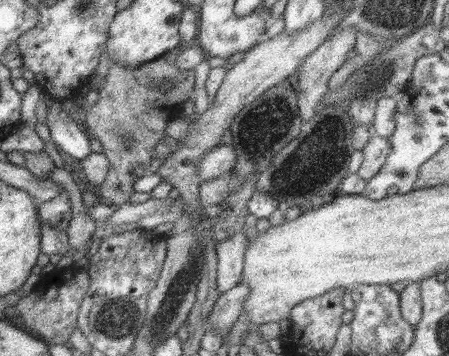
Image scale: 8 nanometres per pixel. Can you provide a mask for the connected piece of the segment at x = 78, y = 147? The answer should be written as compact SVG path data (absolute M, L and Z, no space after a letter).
M58 99L50 101L46 109L46 126L50 131L50 142L59 152L67 153L75 159L83 159L94 149L94 143L80 125L71 119Z

